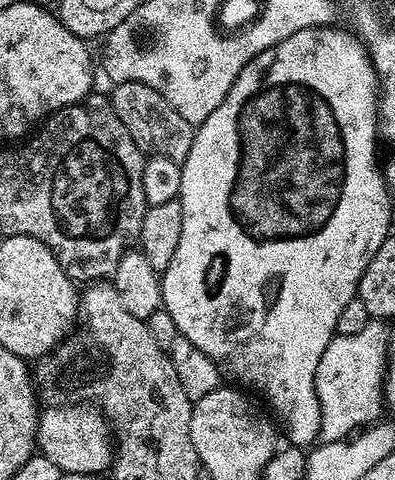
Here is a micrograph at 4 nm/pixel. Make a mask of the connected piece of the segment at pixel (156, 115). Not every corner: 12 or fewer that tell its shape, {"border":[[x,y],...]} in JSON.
{"border":[[135,77],[115,84],[118,121],[145,152],[182,165],[194,124]]}

